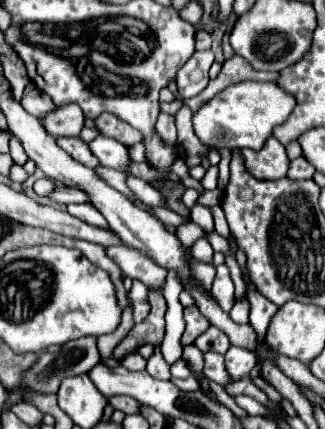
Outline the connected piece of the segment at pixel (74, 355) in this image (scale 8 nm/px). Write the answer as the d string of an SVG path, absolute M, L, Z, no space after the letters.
M95 336L71 340L63 344L59 352L41 352L39 362L25 374L25 382L33 390L57 392L63 378L85 374L99 362Z

